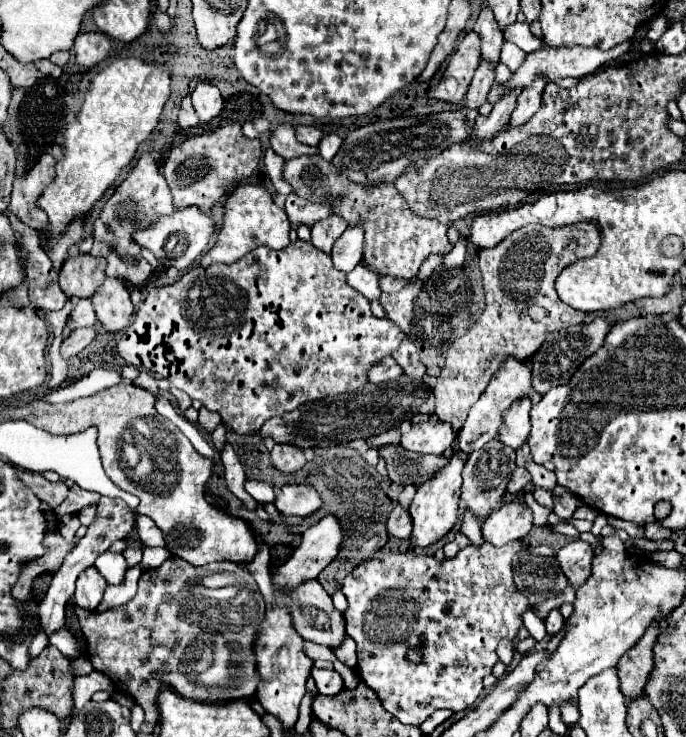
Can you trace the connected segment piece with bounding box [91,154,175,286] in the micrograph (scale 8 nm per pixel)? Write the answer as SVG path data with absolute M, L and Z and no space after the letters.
M143 154L137 166L129 172L127 180L115 190L115 194L107 200L101 216L95 222L95 242L91 248L91 256L105 258L107 268L105 274L111 278L121 278L131 282L133 286L141 286L151 276L149 262L141 256L141 248L133 242L133 230L147 228L157 220L157 216L173 214L175 206L171 200L169 186L165 178L159 174L159 166L151 154Z

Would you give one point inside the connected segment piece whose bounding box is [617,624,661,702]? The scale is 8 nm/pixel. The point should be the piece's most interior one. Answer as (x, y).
(634, 669)

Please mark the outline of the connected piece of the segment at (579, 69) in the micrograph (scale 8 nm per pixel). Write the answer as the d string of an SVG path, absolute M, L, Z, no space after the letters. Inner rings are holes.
M629 40L629 42L621 42L621 46L615 46L613 50L597 50L597 48L585 48L585 46L553 48L553 50L541 48L541 50L535 50L535 52L531 52L531 54L527 54L523 66L511 76L511 80L509 80L507 84L499 86L499 84L494 83L493 86L491 86L487 100L489 100L491 104L497 104L499 98L501 98L503 94L507 94L507 88L509 88L511 84L523 84L523 86L527 86L527 84L531 84L537 76L543 76L547 82L553 82L553 80L557 80L557 78L567 78L567 76L583 78L583 76L595 74L599 68L603 68L603 66L607 66L609 62L617 60L617 58L619 58L621 54L625 54L629 48L631 48L631 40Z

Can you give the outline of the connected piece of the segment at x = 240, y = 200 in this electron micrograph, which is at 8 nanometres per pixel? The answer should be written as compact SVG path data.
M241 184L225 200L225 216L217 234L217 242L207 254L203 254L201 266L205 268L213 262L223 262L223 264L237 262L241 256L249 254L261 244L269 244L271 250L281 250L289 244L289 230L291 228L285 210L273 202L273 196L263 186Z

